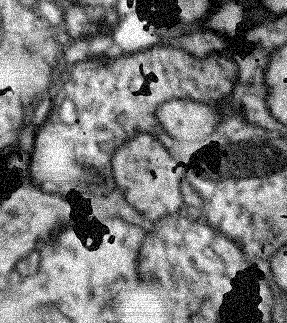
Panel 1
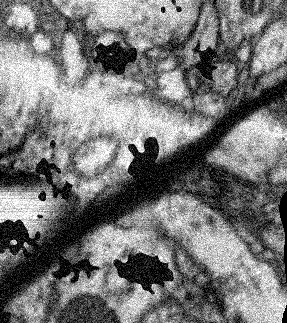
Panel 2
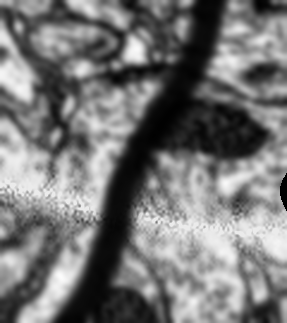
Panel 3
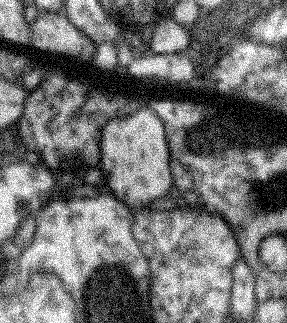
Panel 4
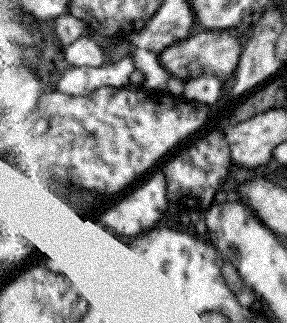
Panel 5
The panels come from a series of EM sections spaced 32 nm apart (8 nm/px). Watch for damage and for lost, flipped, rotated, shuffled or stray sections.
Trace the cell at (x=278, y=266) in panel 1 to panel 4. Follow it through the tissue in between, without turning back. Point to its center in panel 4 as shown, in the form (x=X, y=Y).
(x=274, y=252)

